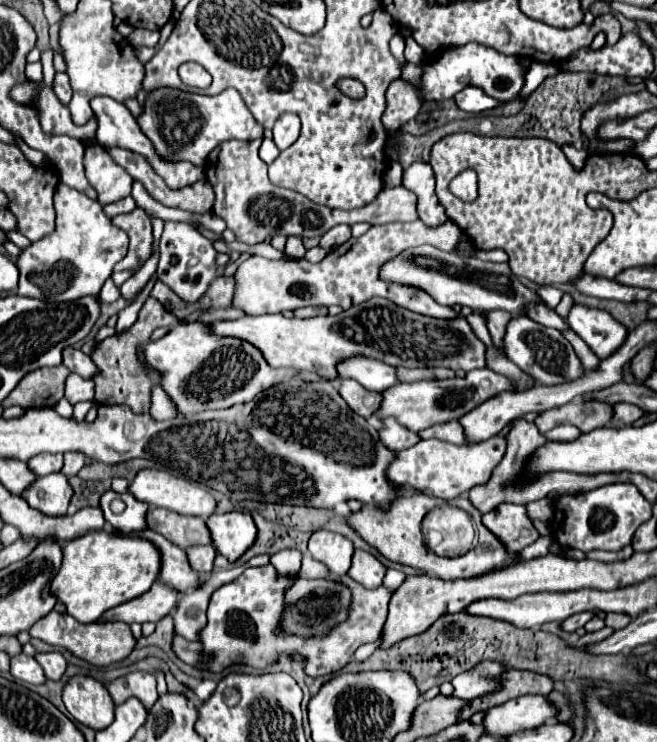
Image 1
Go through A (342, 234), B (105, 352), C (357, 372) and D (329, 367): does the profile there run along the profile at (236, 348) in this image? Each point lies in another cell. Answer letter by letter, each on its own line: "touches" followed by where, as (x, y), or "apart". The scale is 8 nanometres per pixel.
A: apart
B: touches (156, 370)
C: apart
D: touches (255, 347)

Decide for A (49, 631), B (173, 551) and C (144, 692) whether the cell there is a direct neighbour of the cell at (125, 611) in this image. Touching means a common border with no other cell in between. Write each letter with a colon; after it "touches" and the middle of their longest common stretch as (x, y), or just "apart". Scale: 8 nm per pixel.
A: touches (117, 621)
B: touches (170, 586)
C: apart

